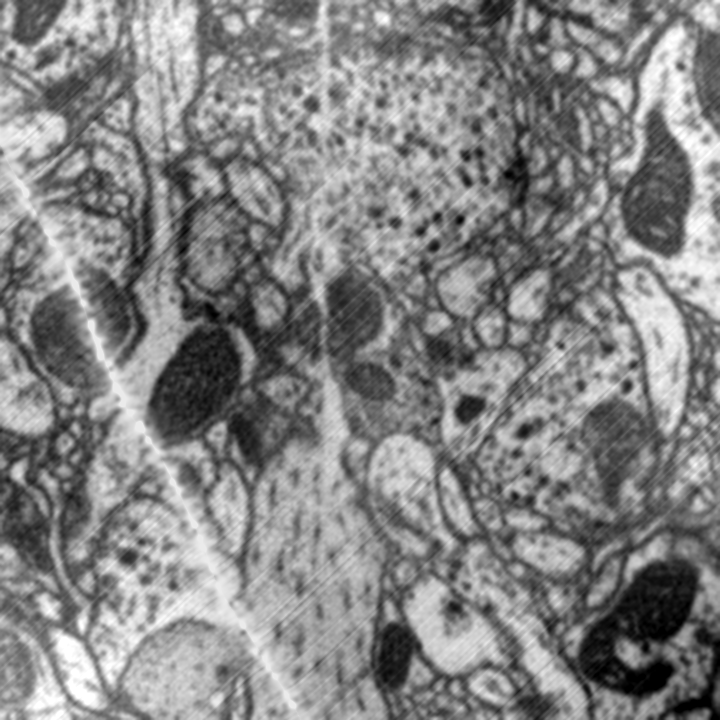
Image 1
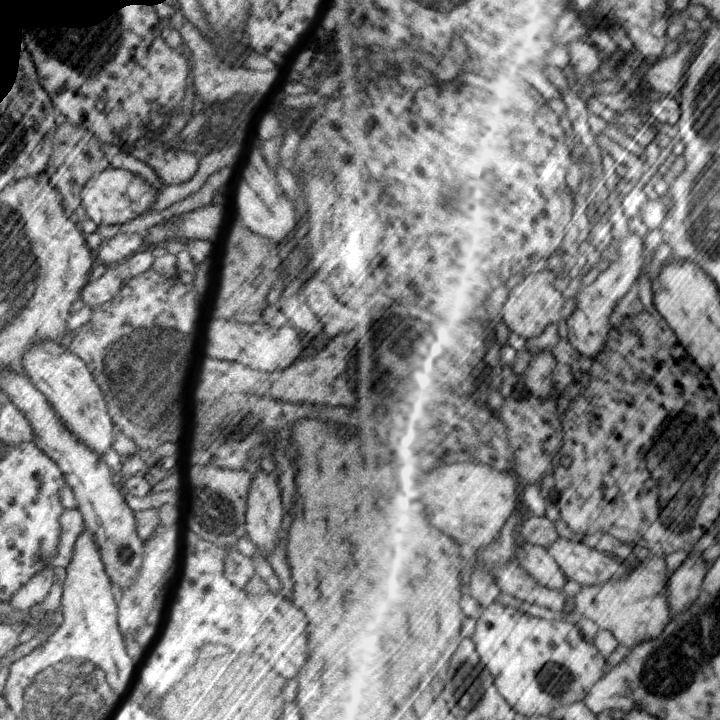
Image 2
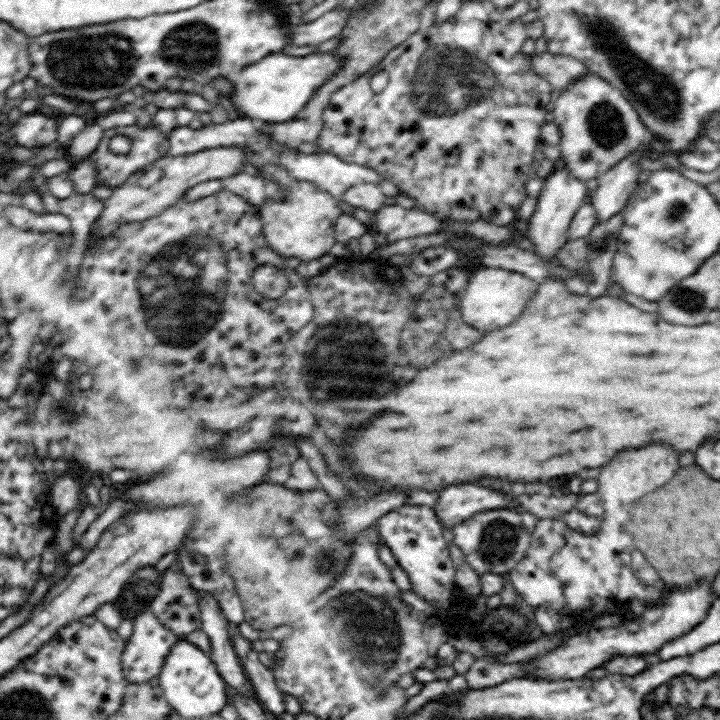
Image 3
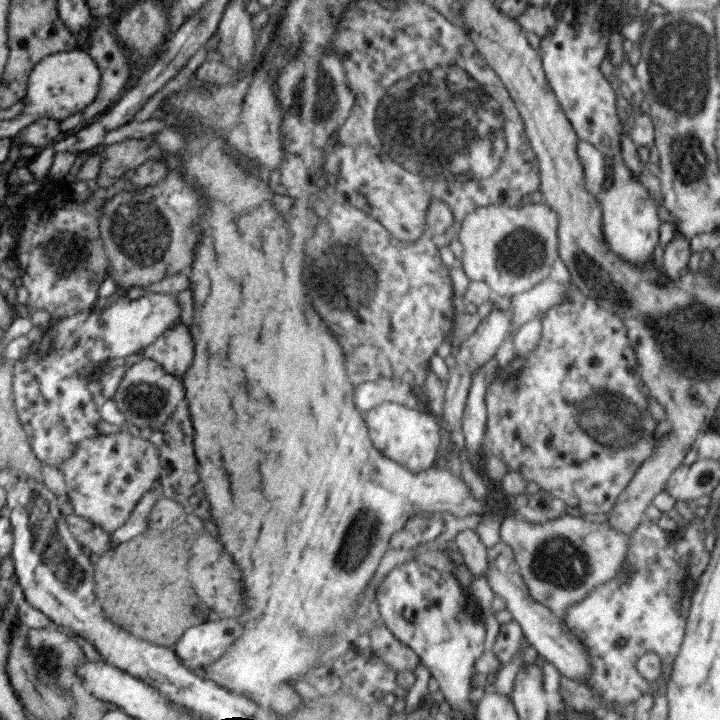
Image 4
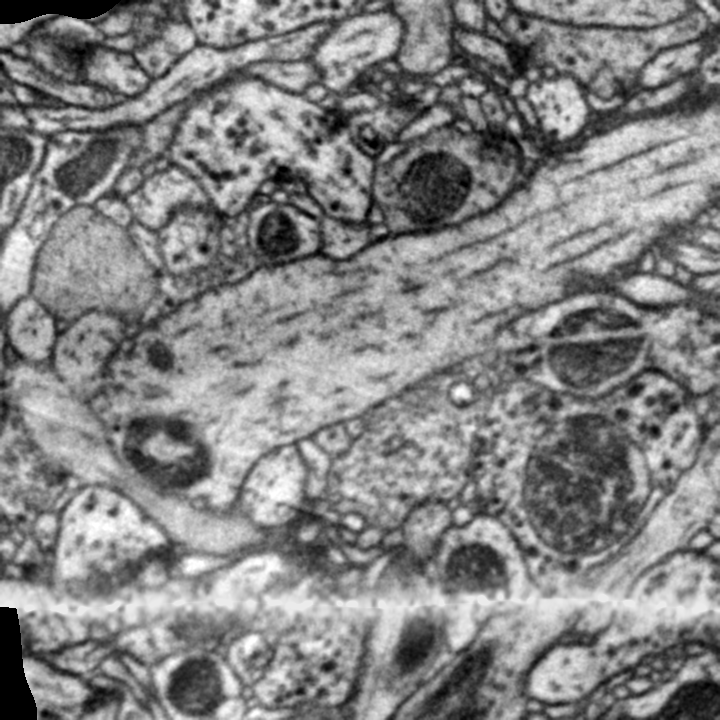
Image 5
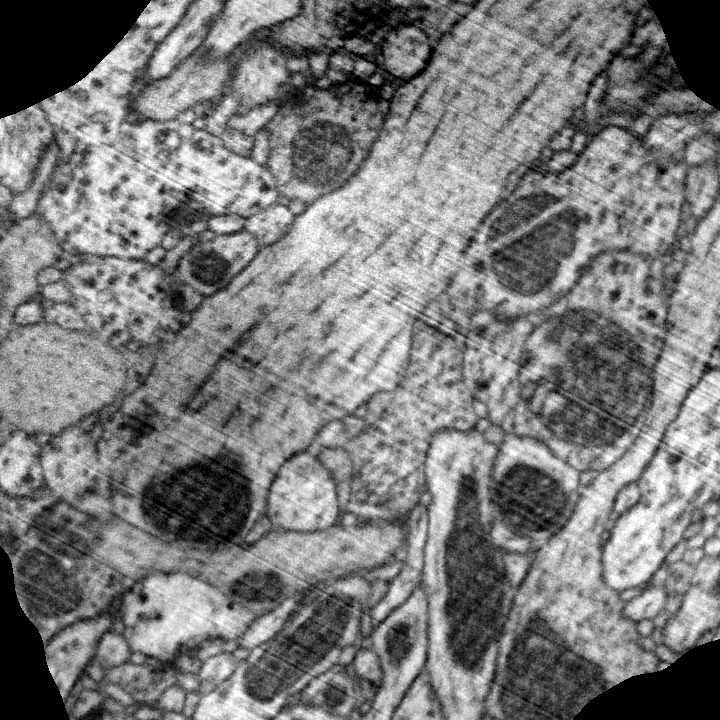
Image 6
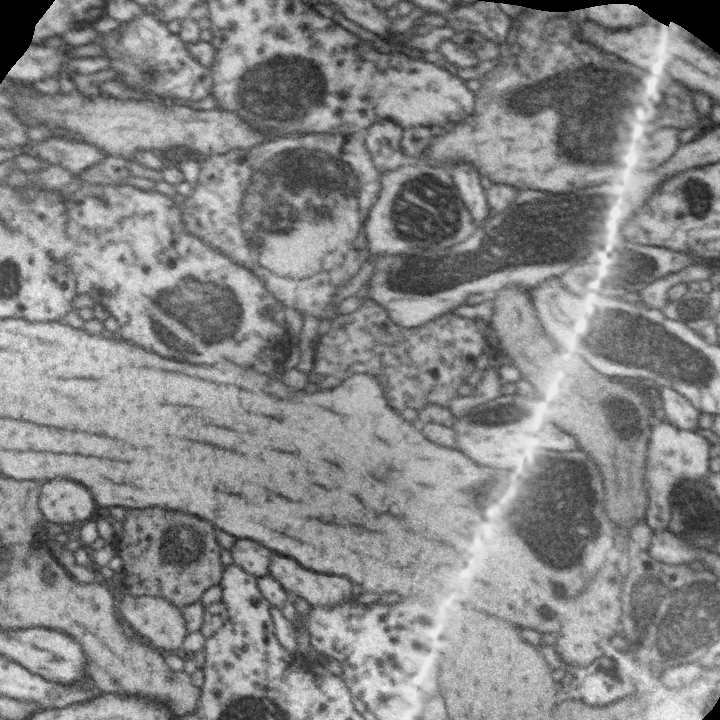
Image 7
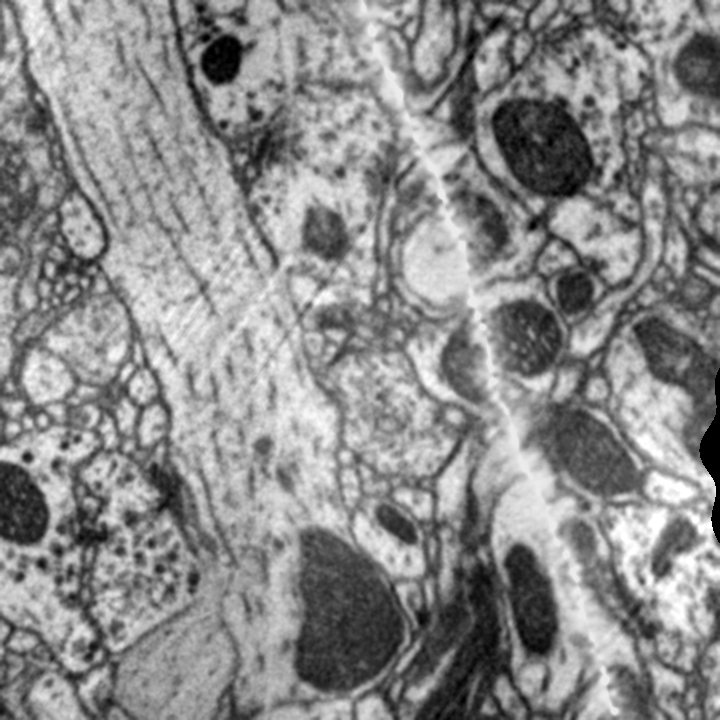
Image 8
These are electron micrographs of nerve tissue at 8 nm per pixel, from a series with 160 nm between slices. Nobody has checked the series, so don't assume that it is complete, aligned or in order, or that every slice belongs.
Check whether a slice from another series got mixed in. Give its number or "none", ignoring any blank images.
none

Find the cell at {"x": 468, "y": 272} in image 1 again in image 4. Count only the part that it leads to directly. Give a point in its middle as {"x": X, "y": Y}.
{"x": 514, "y": 249}

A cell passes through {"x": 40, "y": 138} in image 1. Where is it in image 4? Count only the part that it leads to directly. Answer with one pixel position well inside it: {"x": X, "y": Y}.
{"x": 60, "y": 85}

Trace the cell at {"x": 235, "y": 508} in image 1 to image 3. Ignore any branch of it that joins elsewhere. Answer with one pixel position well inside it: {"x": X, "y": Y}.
{"x": 454, "y": 505}

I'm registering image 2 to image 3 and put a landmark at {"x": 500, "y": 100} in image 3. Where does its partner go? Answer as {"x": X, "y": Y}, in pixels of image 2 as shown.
{"x": 678, "y": 504}

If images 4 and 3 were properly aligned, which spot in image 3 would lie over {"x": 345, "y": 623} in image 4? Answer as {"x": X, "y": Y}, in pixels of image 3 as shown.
{"x": 688, "y": 316}

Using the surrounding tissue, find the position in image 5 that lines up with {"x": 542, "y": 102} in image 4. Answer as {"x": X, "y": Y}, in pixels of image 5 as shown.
{"x": 625, "y": 569}

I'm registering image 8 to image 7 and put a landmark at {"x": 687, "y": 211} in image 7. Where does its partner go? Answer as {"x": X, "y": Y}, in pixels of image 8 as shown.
{"x": 658, "y": 553}

